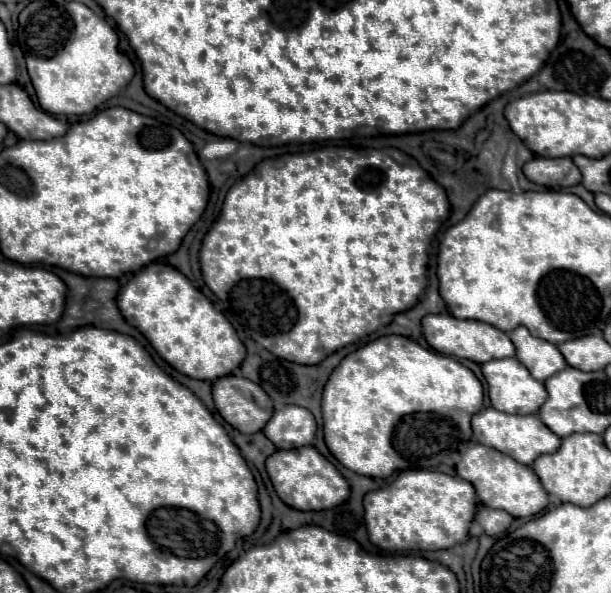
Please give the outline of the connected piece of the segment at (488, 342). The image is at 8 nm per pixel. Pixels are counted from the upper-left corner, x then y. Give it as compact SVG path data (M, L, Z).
M449 313L425 315L421 323L423 323L425 341L429 343L429 347L433 347L435 351L439 351L443 355L451 355L457 359L471 359L475 363L485 363L489 359L503 359L503 357L515 355L515 345L511 343L509 335L489 323L463 321L463 319L457 319Z

